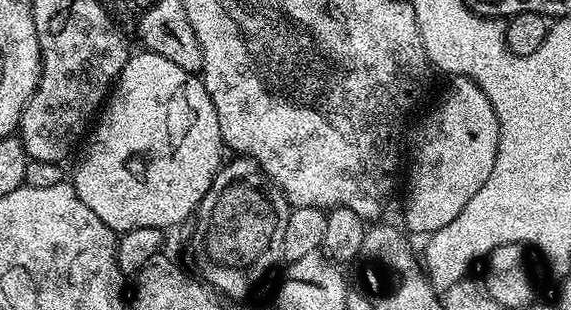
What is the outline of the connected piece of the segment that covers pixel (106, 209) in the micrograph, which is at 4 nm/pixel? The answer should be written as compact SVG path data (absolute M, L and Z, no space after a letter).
M147 51L139 52L133 52L122 67L120 76L116 78L87 134L88 146L85 147L84 154L81 155L80 162L76 165L76 170L70 173L70 184L78 191L78 199L82 199L82 203L86 203L86 207L90 207L90 211L94 211L94 215L98 215L98 219L102 219L102 223L106 223L106 227L110 227L112 232L117 235L126 231L134 231L134 227L158 227L168 231L171 230L171 225L180 225L187 217L189 220L202 203L206 191L210 191L210 183L214 183L216 172L222 164L220 152L225 152L226 149L222 131L218 127L218 111L214 111L214 103L206 91L203 80L190 71L182 71L182 67L170 63L170 59L162 59L162 55L154 55Z

